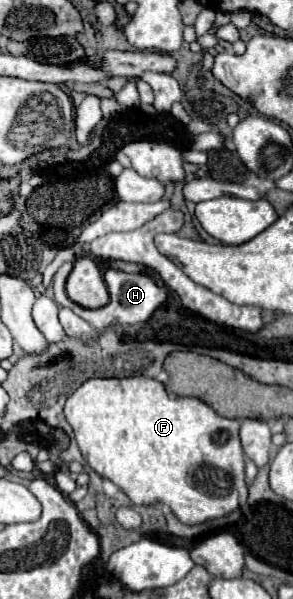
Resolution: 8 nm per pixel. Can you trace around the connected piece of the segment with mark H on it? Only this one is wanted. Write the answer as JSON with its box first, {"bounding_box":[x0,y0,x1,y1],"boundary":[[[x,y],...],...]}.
{"bounding_box":[53,261,167,331],"boundary":[[[65,261],[59,271],[53,277],[53,291],[55,291],[55,301],[59,303],[59,307],[67,307],[73,313],[77,313],[81,319],[85,319],[91,327],[95,327],[97,331],[105,331],[107,327],[113,327],[115,323],[123,323],[123,325],[141,325],[145,323],[165,301],[167,301],[167,289],[159,283],[155,283],[151,277],[141,275],[141,273],[123,273],[123,271],[115,271],[115,269],[107,269],[105,271],[105,283],[111,295],[109,305],[101,307],[101,309],[83,309],[77,303],[73,303],[67,293],[65,293],[65,281],[67,275],[71,271],[73,263]]]}

